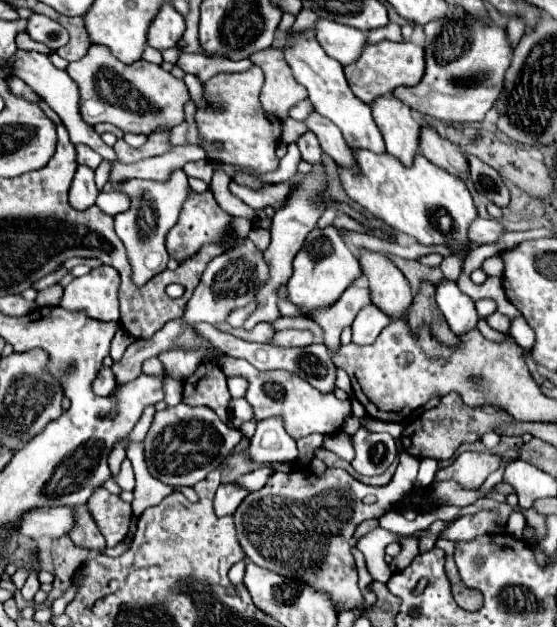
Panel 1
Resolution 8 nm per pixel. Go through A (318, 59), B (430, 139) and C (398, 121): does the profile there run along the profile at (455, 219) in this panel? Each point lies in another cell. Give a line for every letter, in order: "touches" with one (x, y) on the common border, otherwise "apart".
A: touches (371, 151)
B: touches (440, 167)
C: touches (401, 162)

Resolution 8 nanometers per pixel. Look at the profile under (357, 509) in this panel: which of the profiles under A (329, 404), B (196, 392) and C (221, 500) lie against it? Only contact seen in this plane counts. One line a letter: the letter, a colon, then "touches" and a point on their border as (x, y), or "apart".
A: apart
B: apart
C: touches (241, 502)

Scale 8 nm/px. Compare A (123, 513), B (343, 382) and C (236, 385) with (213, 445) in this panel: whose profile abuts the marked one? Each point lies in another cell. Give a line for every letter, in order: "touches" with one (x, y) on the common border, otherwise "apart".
A: apart
B: apart
C: apart

